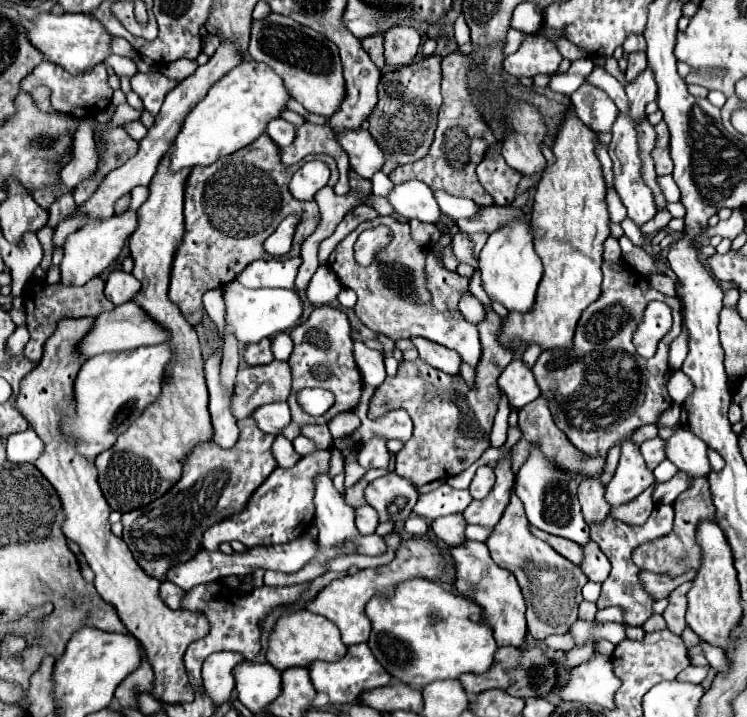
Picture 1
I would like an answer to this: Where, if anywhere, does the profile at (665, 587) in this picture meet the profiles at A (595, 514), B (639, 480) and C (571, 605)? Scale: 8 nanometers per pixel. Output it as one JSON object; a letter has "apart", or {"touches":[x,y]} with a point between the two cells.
{"A":"apart","B":"apart","C":"apart"}

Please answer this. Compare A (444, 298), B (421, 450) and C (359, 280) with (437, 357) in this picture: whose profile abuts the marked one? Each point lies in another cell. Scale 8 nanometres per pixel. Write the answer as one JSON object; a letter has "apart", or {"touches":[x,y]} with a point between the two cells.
{"A":"apart","B":{"touches":[437,368]},"C":{"touches":[441,345]}}

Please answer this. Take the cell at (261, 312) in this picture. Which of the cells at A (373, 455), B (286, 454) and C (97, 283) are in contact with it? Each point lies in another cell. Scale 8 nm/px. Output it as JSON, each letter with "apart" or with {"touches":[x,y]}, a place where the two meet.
{"A":"apart","B":"apart","C":"apart"}

